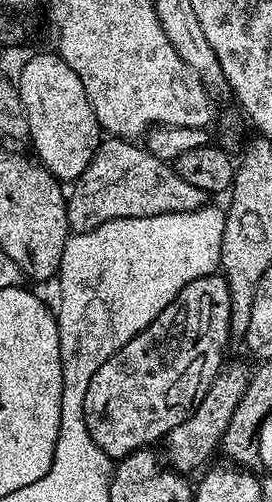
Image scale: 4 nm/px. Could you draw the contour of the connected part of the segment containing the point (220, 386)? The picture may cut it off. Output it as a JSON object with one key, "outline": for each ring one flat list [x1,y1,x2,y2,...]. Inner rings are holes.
{"outline":[[230,365,219,370,205,399,201,399,199,406,192,411,191,417,185,419,185,423,177,423,177,427,173,427,173,431,167,433,165,461,175,472,191,475,194,469,202,470,208,464,206,461,222,446,225,427,229,427,229,419,233,419,233,411,237,411,237,403,241,403,241,395,245,395,249,376,249,369,245,366]]}

